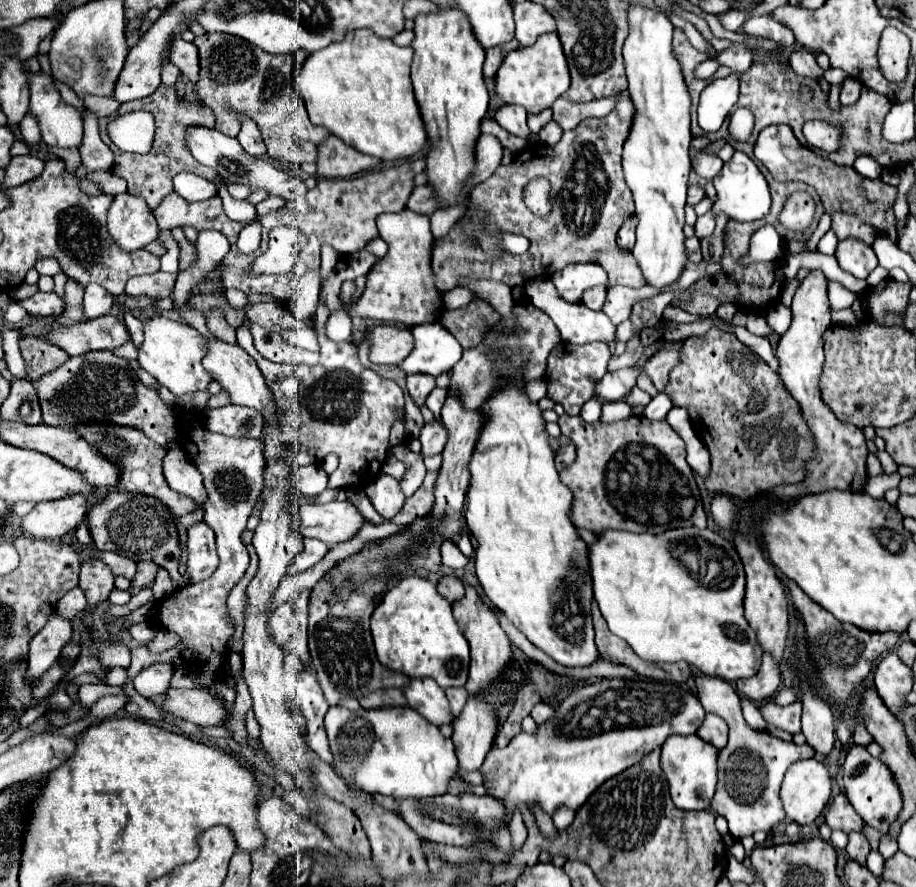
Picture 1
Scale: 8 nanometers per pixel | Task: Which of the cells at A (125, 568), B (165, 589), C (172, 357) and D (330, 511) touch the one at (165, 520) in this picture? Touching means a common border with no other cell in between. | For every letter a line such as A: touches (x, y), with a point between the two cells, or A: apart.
A: touches (118, 553)
B: touches (169, 576)
C: apart
D: apart

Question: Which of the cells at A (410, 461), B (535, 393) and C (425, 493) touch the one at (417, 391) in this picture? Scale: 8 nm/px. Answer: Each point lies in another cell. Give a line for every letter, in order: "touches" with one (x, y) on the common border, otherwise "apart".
A: apart
B: apart
C: apart

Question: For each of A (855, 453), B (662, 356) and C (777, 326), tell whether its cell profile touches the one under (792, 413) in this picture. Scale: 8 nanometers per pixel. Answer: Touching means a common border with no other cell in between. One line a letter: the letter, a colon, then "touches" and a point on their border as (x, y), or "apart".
A: touches (804, 421)
B: touches (673, 367)
C: apart

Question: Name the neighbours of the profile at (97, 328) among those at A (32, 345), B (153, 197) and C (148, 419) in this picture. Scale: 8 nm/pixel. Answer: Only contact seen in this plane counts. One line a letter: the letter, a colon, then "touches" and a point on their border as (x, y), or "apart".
A: touches (58, 346)
B: apart
C: touches (90, 351)

